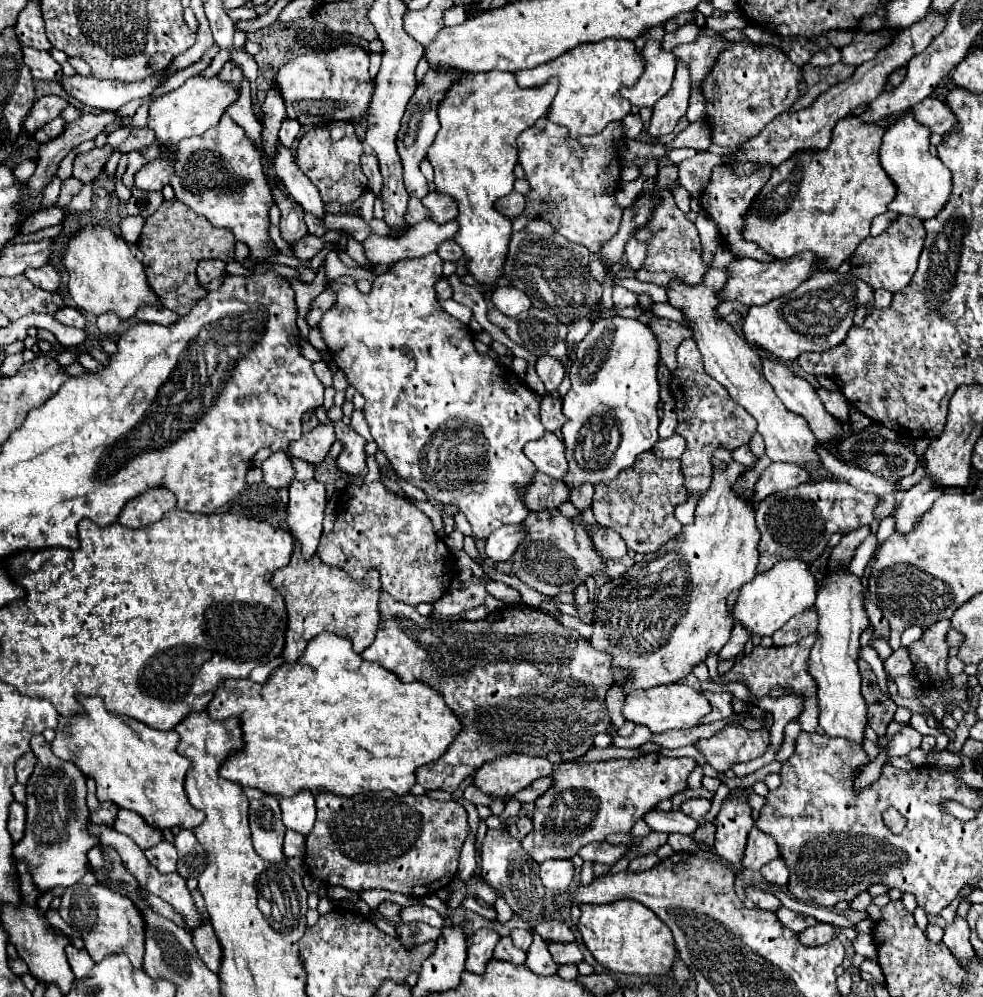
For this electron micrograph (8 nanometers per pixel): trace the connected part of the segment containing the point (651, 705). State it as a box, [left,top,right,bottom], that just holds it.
[622,683,712,733]

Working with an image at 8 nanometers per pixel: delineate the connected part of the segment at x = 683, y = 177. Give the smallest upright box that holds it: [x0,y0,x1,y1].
[678,151,722,195]

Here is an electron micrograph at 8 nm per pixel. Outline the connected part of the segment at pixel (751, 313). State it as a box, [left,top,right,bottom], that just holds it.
[744,271,874,361]

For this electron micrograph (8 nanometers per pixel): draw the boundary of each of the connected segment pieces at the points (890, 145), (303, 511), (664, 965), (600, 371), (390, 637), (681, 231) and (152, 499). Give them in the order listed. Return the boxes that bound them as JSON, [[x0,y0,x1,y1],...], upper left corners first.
[[880,113,952,221],[286,481,326,559],[578,901,676,975],[562,317,660,487],[362,593,616,793],[634,189,712,291],[120,487,176,529]]

